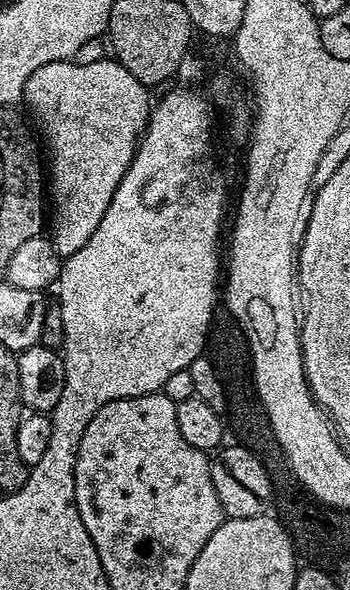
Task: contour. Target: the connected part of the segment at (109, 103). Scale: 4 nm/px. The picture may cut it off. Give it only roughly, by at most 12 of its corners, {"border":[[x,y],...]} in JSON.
{"border":[[115,58],[38,66],[50,239],[82,250],[134,158],[145,88]]}

